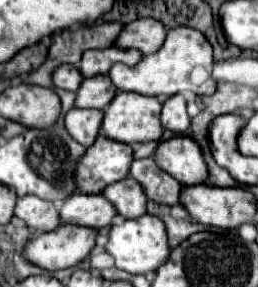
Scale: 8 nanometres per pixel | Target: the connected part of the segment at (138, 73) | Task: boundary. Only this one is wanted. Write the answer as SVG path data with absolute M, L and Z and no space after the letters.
M182 25L168 29L166 41L156 53L144 55L140 63L136 63L134 67L114 63L108 75L114 87L120 91L132 91L132 93L142 93L142 95L152 95L152 97L162 97L162 99L168 99L170 95L176 95L182 91L192 91L198 97L212 95L216 91L216 81L212 77L210 43L200 31L192 27L182 27Z

